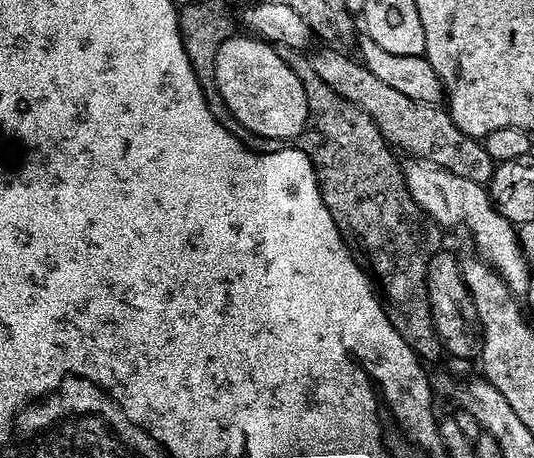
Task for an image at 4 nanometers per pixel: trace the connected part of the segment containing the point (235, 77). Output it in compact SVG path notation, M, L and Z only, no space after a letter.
M227 36L221 43L212 76L227 109L244 128L260 137L282 139L278 141L297 138L307 123L303 83L278 55L276 47L255 36L236 36Z

